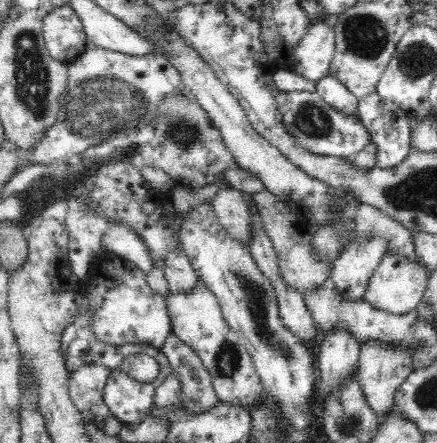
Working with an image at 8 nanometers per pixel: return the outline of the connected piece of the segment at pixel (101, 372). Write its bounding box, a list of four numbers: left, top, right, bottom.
[69,365,109,426]

